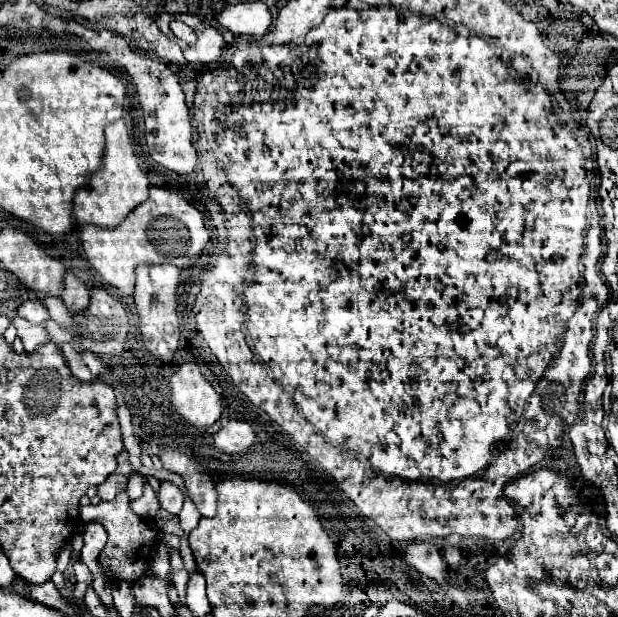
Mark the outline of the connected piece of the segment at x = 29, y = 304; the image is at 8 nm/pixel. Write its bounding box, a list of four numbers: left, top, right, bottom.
[18,300,50,324]

